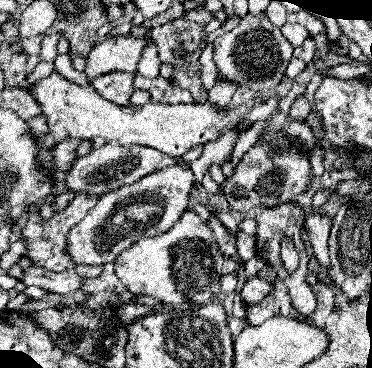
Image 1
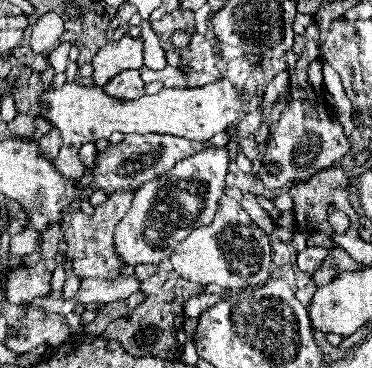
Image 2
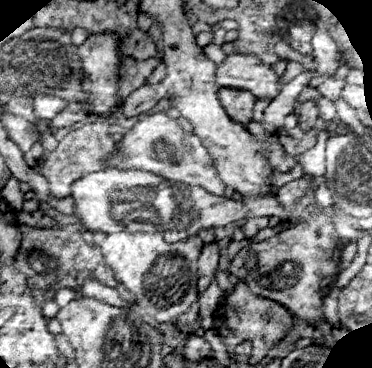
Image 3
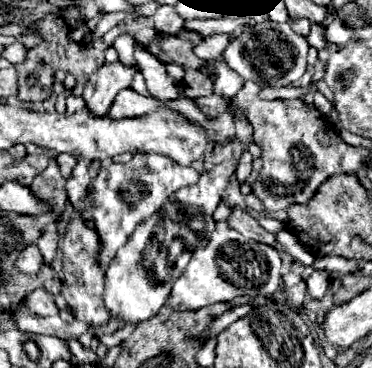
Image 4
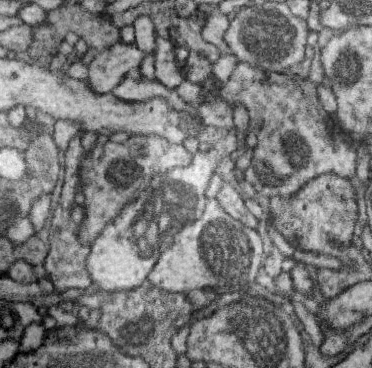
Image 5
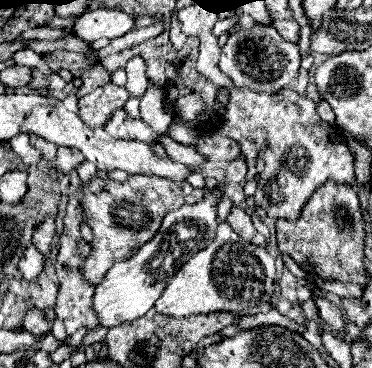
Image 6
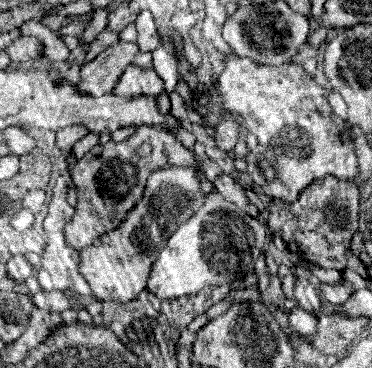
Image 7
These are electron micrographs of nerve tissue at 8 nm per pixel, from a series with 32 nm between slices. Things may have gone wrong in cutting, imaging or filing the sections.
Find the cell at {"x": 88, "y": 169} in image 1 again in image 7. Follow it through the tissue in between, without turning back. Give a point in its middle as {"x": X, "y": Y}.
{"x": 109, "y": 179}

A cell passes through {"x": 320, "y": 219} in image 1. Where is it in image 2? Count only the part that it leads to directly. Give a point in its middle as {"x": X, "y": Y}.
{"x": 365, "y": 183}

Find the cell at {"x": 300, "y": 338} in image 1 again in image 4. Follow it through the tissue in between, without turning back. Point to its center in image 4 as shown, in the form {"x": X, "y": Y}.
{"x": 349, "y": 321}

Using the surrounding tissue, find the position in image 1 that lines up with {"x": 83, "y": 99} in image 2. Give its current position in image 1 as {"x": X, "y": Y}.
{"x": 71, "y": 93}

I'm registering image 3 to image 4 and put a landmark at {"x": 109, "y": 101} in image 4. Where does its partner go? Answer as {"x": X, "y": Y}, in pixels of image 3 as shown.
{"x": 231, "y": 85}

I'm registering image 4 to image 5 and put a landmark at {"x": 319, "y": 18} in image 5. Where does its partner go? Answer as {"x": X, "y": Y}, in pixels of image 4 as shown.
{"x": 318, "y": 37}

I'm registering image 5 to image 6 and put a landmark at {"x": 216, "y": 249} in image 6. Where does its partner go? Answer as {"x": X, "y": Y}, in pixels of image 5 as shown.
{"x": 202, "y": 224}

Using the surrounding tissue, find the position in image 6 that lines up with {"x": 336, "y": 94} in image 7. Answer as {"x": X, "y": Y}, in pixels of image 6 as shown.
{"x": 325, "y": 108}

